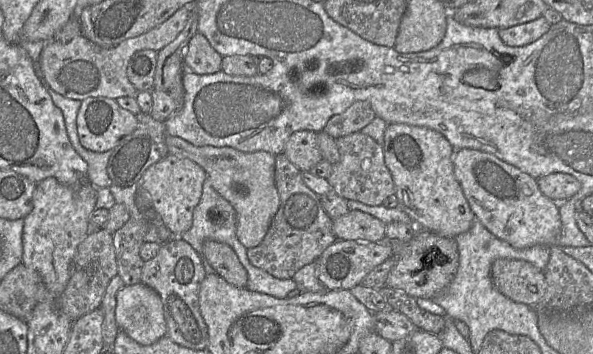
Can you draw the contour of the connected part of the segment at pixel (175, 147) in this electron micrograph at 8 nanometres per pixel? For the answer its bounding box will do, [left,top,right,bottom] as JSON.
[166,134,280,248]

